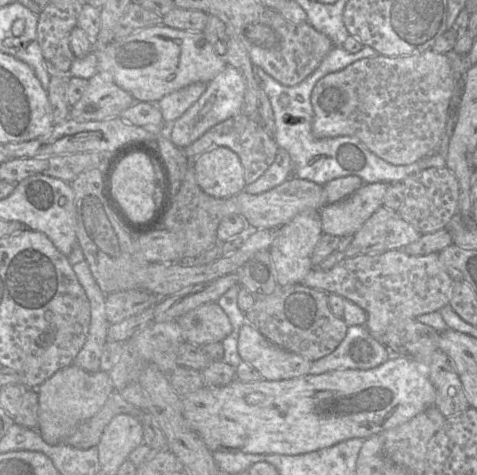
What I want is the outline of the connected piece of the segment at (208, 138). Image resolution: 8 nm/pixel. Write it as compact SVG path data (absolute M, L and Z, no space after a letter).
M246 114L233 116L209 129L203 136L183 149L189 159L195 159L200 154L213 147L224 146L234 151L240 158L245 184L255 182L269 166L274 162L278 151L278 145L274 138L268 133L262 123Z

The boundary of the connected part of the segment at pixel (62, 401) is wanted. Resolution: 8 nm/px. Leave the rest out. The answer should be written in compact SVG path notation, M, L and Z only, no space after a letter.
M71 364L55 372L38 388L38 431L49 445L57 445L72 435L84 421L97 414L114 391L108 372L88 372Z

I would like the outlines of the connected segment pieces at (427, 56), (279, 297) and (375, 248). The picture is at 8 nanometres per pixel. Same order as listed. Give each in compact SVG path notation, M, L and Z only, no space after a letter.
M432 49L401 56L378 54L329 73L311 94L316 138L353 136L384 161L409 165L436 151L450 116L456 74L448 57Z
M302 284L279 286L272 294L256 297L245 319L271 343L313 362L333 352L348 328L331 312L327 298L326 292Z
M381 206L353 235L344 257L377 254L416 242L422 234L396 211Z

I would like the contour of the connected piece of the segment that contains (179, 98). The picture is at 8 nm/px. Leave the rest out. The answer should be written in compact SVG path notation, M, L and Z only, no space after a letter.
M195 82L165 95L158 103L164 123L171 124L181 117L204 93L208 86L205 82Z

